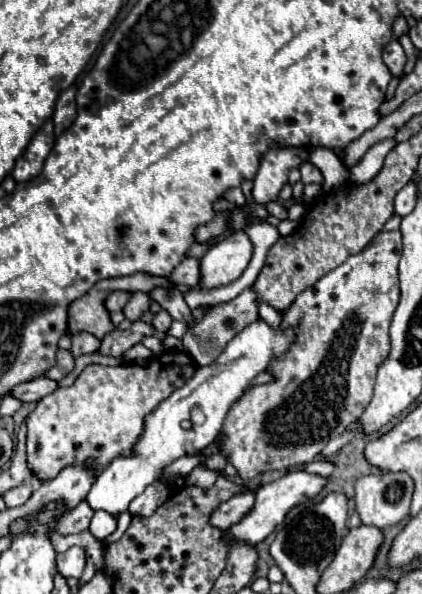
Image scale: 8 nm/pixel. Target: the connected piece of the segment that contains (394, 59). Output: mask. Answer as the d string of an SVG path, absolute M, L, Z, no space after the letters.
M392 39L392 41L384 47L382 59L384 59L384 63L386 63L386 67L390 69L392 75L400 75L400 73L402 73L404 63L406 63L406 55L404 55L404 49L400 47L400 43L398 43L396 39Z

